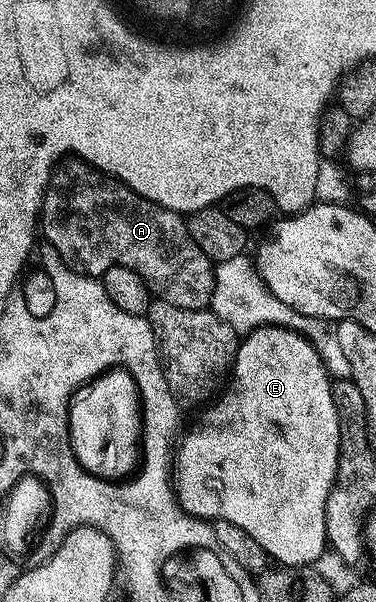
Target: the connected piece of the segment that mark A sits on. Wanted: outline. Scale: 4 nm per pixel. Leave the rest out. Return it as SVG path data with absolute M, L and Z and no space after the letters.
M80 178L72 187L69 188L66 183L57 181L52 189L49 189L44 195L44 209L42 211L42 238L47 245L54 248L54 252L58 252L58 256L64 263L70 267L75 274L87 274L90 278L97 280L103 279L104 273L107 272L111 266L121 266L122 268L130 268L134 272L138 272L138 276L142 276L142 280L148 285L149 292L155 296L159 301L166 304L174 304L178 308L186 308L187 310L203 310L211 307L212 293L214 292L214 276L216 271L214 264L206 256L206 252L202 252L202 248L198 248L198 244L194 244L194 240L188 231L187 221L181 215L173 212L173 210L166 210L161 206L156 206L153 202L148 202L144 198L129 190L127 186L119 184L108 184L112 186L103 186L99 182L101 179L96 178Z

